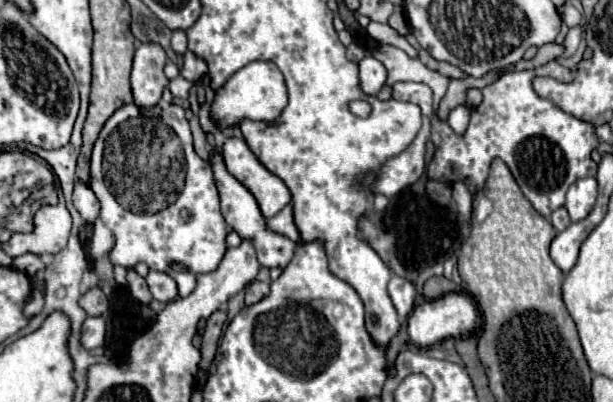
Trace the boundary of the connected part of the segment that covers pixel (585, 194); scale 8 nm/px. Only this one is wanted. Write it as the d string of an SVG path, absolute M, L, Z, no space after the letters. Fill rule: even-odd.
M581 178L567 190L567 202L565 208L569 210L571 220L583 220L587 212L591 212L593 204L597 200L597 180L595 178Z

